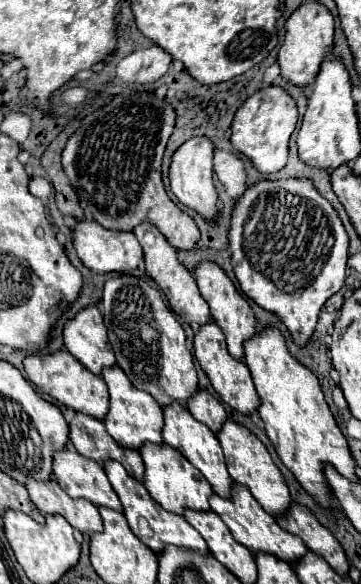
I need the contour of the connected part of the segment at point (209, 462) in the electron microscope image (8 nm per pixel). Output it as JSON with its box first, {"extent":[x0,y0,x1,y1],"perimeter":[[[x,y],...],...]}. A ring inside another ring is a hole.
{"extent":[162,402,232,496],"perimeter":[[[172,402],[170,406],[164,408],[164,430],[162,430],[164,442],[174,446],[176,450],[180,450],[188,462],[192,466],[196,466],[204,478],[210,482],[210,486],[214,488],[216,494],[220,496],[228,496],[230,494],[230,486],[232,486],[232,478],[226,470],[226,462],[224,462],[224,454],[220,448],[220,442],[216,438],[216,434],[212,434],[212,430],[208,430],[208,426],[204,426],[202,422],[196,422],[196,418],[192,418],[190,410],[186,406],[182,406],[180,402]]]}

